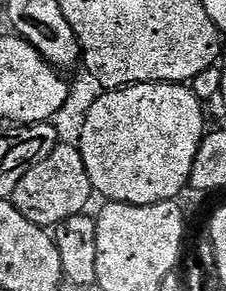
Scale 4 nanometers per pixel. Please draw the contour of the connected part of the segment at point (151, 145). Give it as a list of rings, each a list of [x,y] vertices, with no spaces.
[[[148,81],[142,85],[126,85],[123,89],[111,89],[100,94],[102,97],[85,113],[85,122],[81,125],[81,141],[79,148],[83,155],[83,163],[87,167],[87,175],[91,179],[94,190],[101,193],[109,201],[122,201],[128,205],[154,205],[160,201],[171,201],[180,198],[180,193],[187,189],[191,167],[195,163],[195,151],[199,151],[199,143],[207,132],[203,103],[193,94],[192,88],[185,83],[172,81]]]

